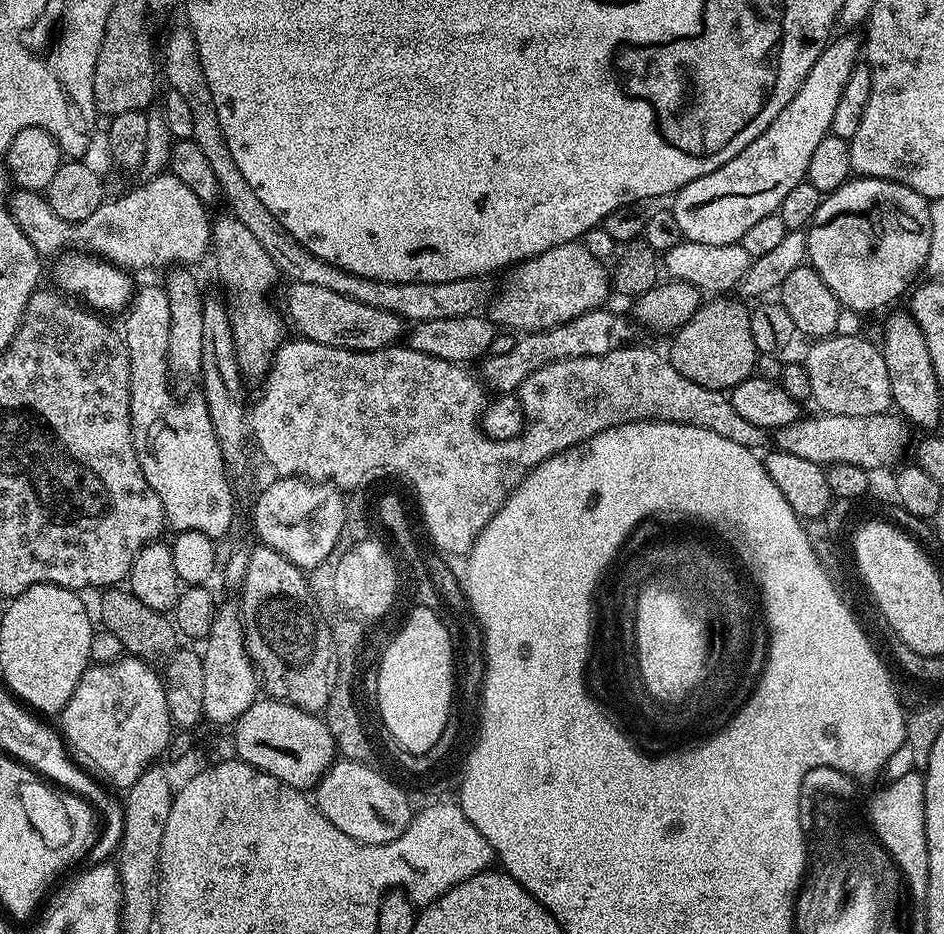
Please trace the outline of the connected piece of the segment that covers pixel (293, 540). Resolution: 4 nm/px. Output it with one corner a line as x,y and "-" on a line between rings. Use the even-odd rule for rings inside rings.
299,476
273,481
261,490
252,508
252,528
260,539
257,541
264,546
275,546
276,552
294,562
294,566
314,570
314,562
318,562
312,548
316,532
328,532
334,541
334,532
340,536
344,529
346,500
340,497
341,489
331,482
313,482

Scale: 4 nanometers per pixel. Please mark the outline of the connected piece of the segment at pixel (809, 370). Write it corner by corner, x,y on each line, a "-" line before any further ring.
833,334
820,339
808,348
808,353
802,357
802,363
806,374
810,374
811,399
821,413
830,415
882,415
893,407
892,395
890,394
890,374
886,374
886,362
883,351
876,348
868,340
860,336
840,336

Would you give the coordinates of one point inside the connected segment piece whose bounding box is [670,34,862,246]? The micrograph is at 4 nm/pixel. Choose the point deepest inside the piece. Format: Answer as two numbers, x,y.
718,208

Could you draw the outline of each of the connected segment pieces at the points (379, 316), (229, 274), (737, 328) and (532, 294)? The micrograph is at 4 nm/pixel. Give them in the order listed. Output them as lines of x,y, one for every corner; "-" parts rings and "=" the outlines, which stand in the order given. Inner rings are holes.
292,284
284,296
282,312
287,323
297,328
299,335
306,340
313,340
335,348
353,348
355,352
373,352
379,348
391,348
396,340
405,335
406,324
399,316
390,314
390,310
378,310
366,306
366,302
354,302
354,298
342,298
334,290
322,286
=
231,214
212,220
211,247
214,256
216,252
216,272
228,287
228,296
232,299
230,315
240,375
244,378
263,377
272,364
272,357
286,340
285,317
278,311
277,305
275,308
268,301
272,287
278,281
276,267
274,262
270,262
270,254
266,254
266,249
254,239
254,234
250,234
250,230
246,230
246,226
242,226
242,222
=
708,298
681,328
671,337
672,349
666,355
675,370
691,382
706,386
706,390
718,390
727,393
753,375
756,370
757,351
754,346
754,334
750,330
752,317
749,305
739,299
=
582,242
554,246
515,265
507,273
504,289
501,292
499,289
487,305
487,319
501,329
527,334
553,328
596,308
604,308
608,290
610,292
610,272
604,268
607,268
605,261
594,258

